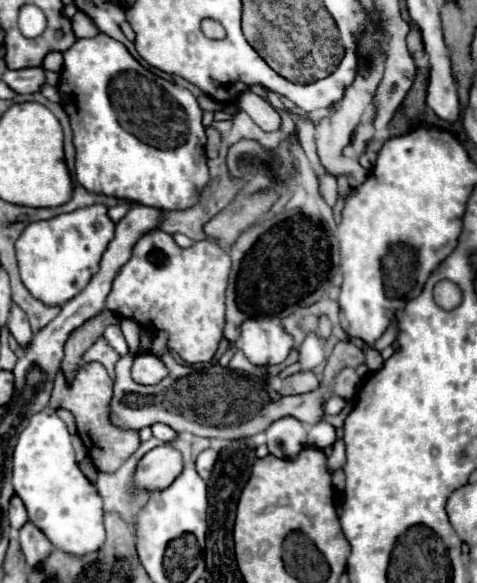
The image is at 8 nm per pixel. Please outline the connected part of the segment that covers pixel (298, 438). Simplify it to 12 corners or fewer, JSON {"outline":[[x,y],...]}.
{"outline":[[294,417],[266,431],[274,457],[296,457],[306,447],[306,429]]}

